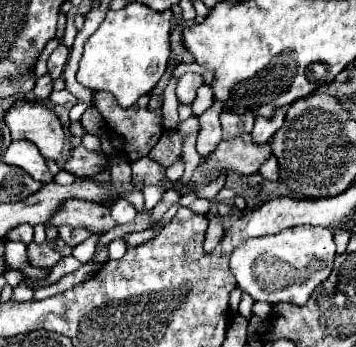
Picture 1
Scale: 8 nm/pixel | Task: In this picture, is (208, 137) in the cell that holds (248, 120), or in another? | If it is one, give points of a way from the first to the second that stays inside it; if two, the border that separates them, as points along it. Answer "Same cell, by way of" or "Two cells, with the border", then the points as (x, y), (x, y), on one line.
Two cells, with the border (223, 112), (221, 114), (221, 117), (219, 118), (221, 128), (223, 131), (223, 140)

